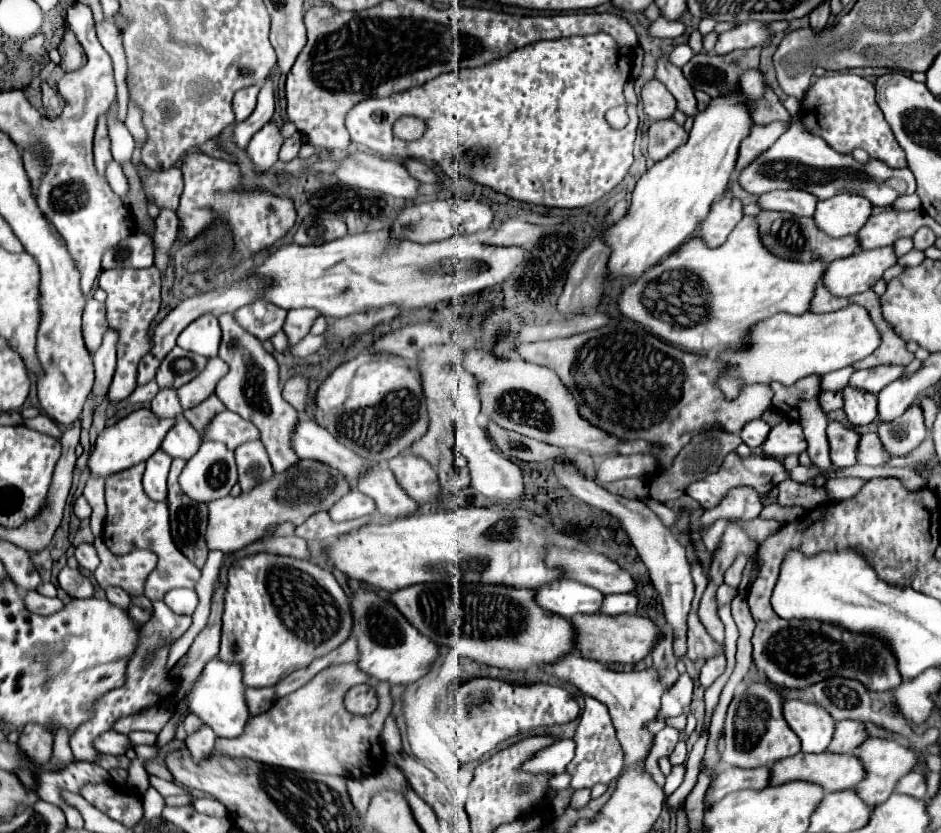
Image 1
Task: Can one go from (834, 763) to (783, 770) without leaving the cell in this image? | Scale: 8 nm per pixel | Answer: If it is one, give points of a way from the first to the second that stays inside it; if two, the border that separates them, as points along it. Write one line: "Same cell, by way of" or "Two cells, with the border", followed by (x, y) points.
Same cell, by way of (807, 771)

